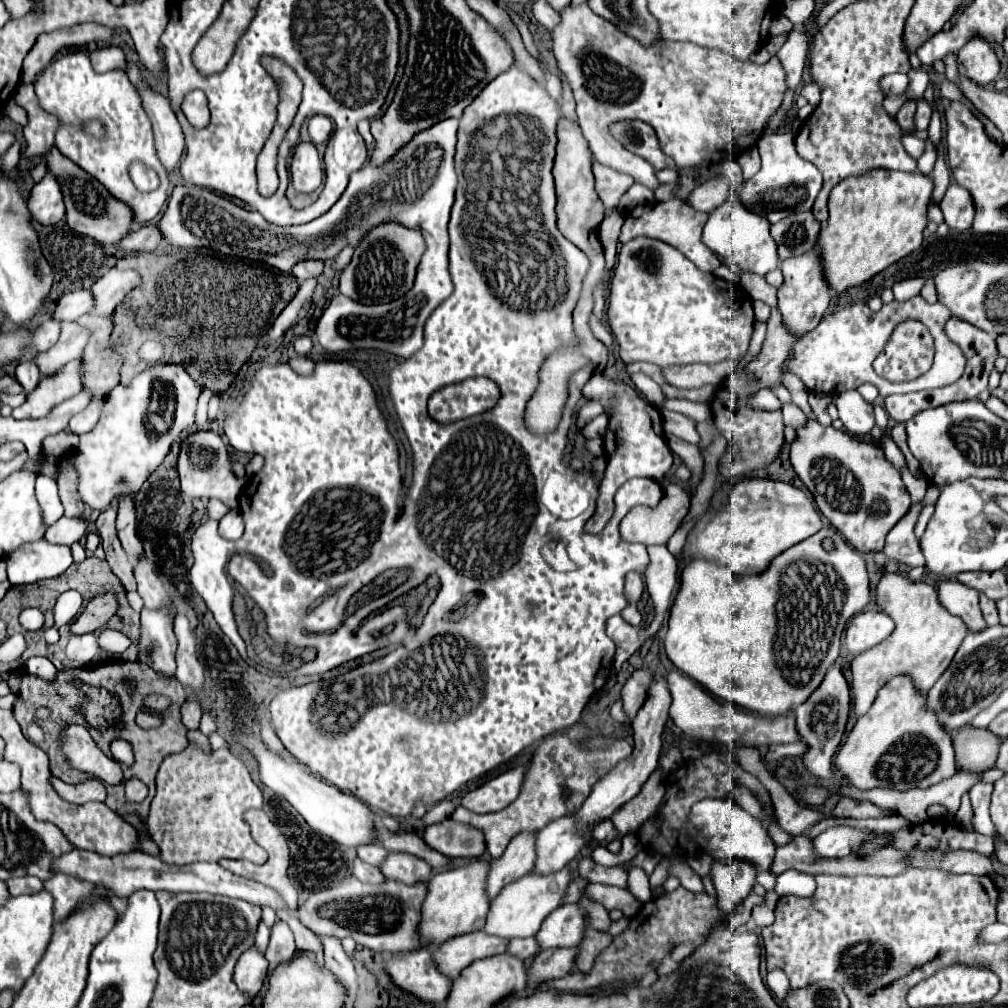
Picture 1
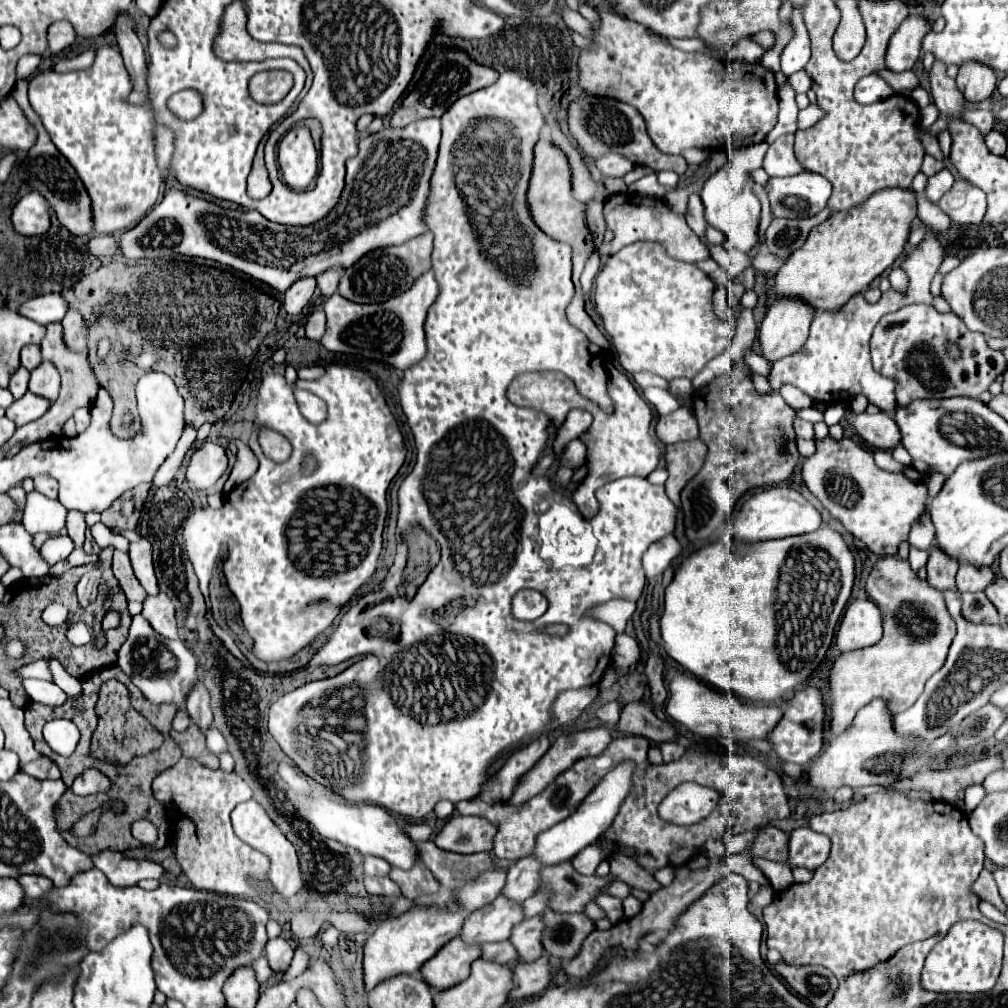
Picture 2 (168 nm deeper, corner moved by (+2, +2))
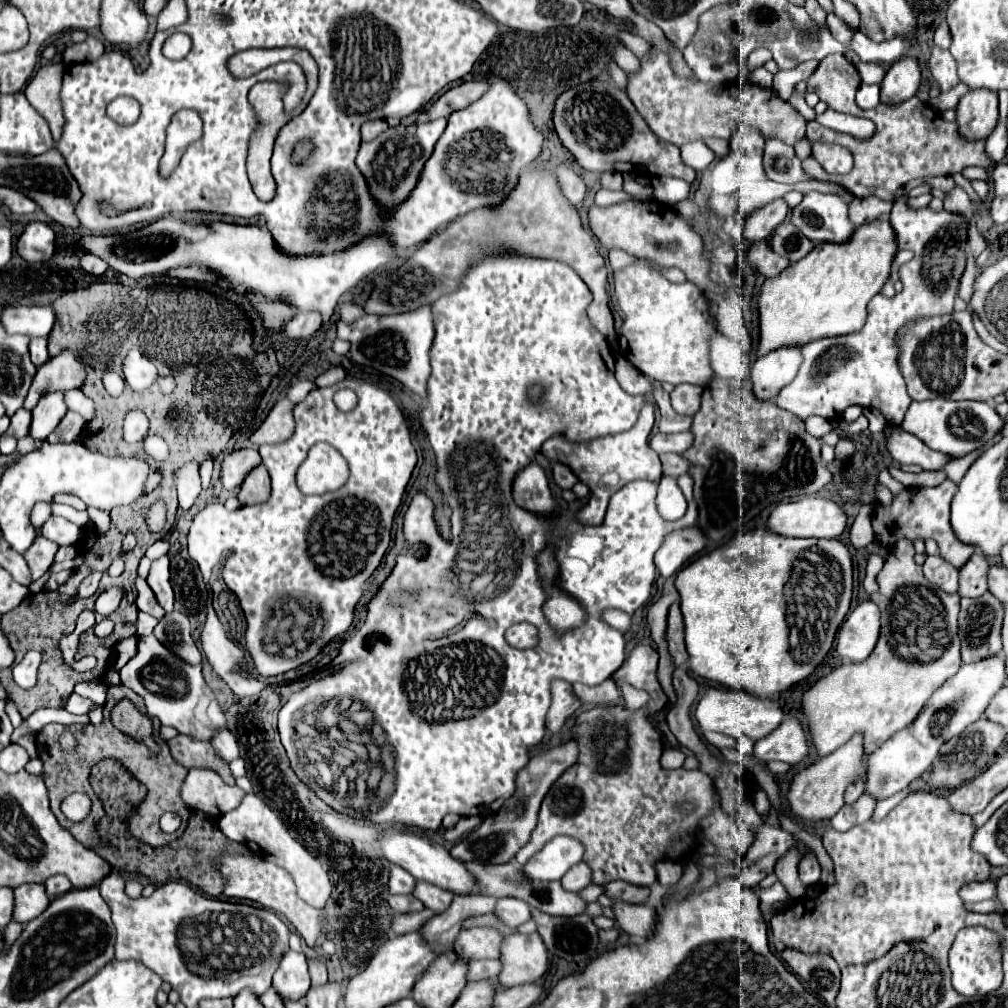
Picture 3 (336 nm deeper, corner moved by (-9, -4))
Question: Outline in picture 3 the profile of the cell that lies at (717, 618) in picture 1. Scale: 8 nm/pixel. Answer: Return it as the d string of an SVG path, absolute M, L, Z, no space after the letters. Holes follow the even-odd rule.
M758 527L752 531L746 531L744 541L736 539L730 545L724 545L720 549L710 551L708 555L698 557L696 561L688 563L678 575L676 575L676 589L680 593L680 607L684 613L684 641L686 649L690 655L690 669L694 675L716 681L720 685L732 687L732 689L742 689L748 691L756 697L774 697L782 691L786 691L790 685L802 681L808 677L816 665L824 659L828 649L832 647L832 641L836 637L836 631L840 623L844 621L848 609L850 609L850 599L852 599L852 557L848 547L838 541L838 539L794 539L794 537L782 537L770 533L766 527Z

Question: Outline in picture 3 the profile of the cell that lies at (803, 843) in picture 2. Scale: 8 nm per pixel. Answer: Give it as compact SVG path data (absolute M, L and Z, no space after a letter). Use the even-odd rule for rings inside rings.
M812 853L806 855L798 865L798 875L804 885L816 885L820 881L820 865Z

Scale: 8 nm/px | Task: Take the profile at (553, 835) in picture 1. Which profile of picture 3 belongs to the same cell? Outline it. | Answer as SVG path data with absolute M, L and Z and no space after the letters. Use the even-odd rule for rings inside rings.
M498 899L494 915L510 929L518 929L522 923L530 919L530 905L520 899Z

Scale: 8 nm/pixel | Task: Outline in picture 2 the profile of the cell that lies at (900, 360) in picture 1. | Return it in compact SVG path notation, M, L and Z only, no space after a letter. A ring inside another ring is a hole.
M907 305L895 313L885 315L871 337L871 357L877 373L891 377L897 383L897 405L907 405L913 399L921 397L979 397L989 385L1007 369L1005 357L1001 351L995 351L987 345L983 333L973 333L965 327L965 323L953 313L937 313L931 305ZM945 341L953 341L961 347L961 359L953 361L945 355Z

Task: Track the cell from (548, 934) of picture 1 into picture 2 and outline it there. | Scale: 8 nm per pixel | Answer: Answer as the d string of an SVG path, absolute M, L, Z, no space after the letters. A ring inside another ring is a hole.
M535 915L513 929L511 943L519 953L519 961L535 961L543 955L543 917Z

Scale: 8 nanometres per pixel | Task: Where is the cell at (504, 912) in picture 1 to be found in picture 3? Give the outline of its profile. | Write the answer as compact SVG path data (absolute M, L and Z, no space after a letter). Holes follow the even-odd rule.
M490 927L462 929L454 941L454 951L464 961L498 959L502 935Z

